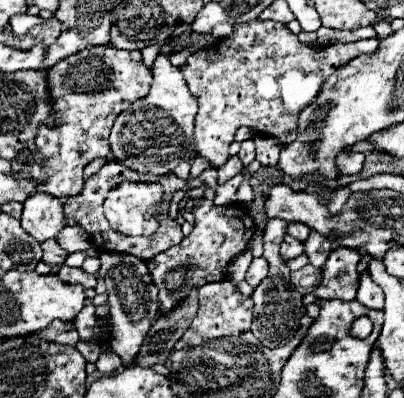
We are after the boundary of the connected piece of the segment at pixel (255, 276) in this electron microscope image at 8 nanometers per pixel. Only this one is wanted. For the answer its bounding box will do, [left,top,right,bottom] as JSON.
[245,258,267,288]

